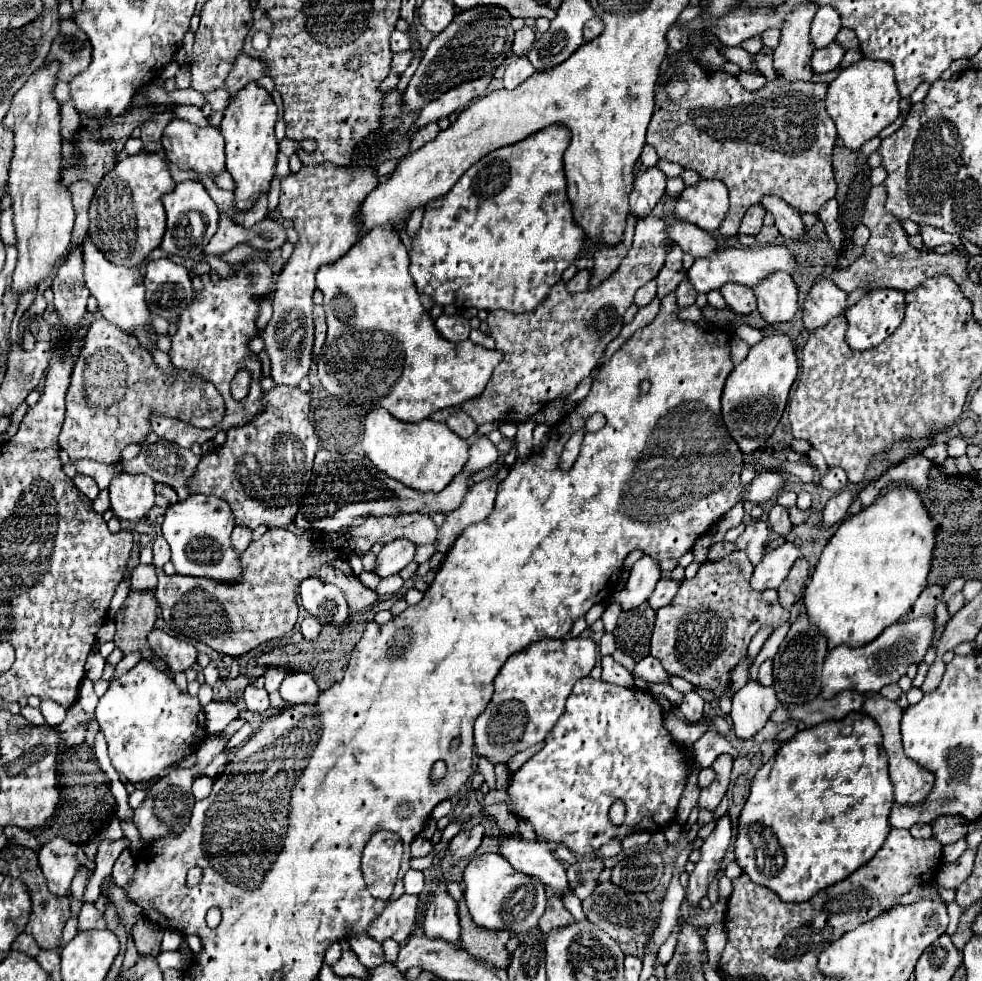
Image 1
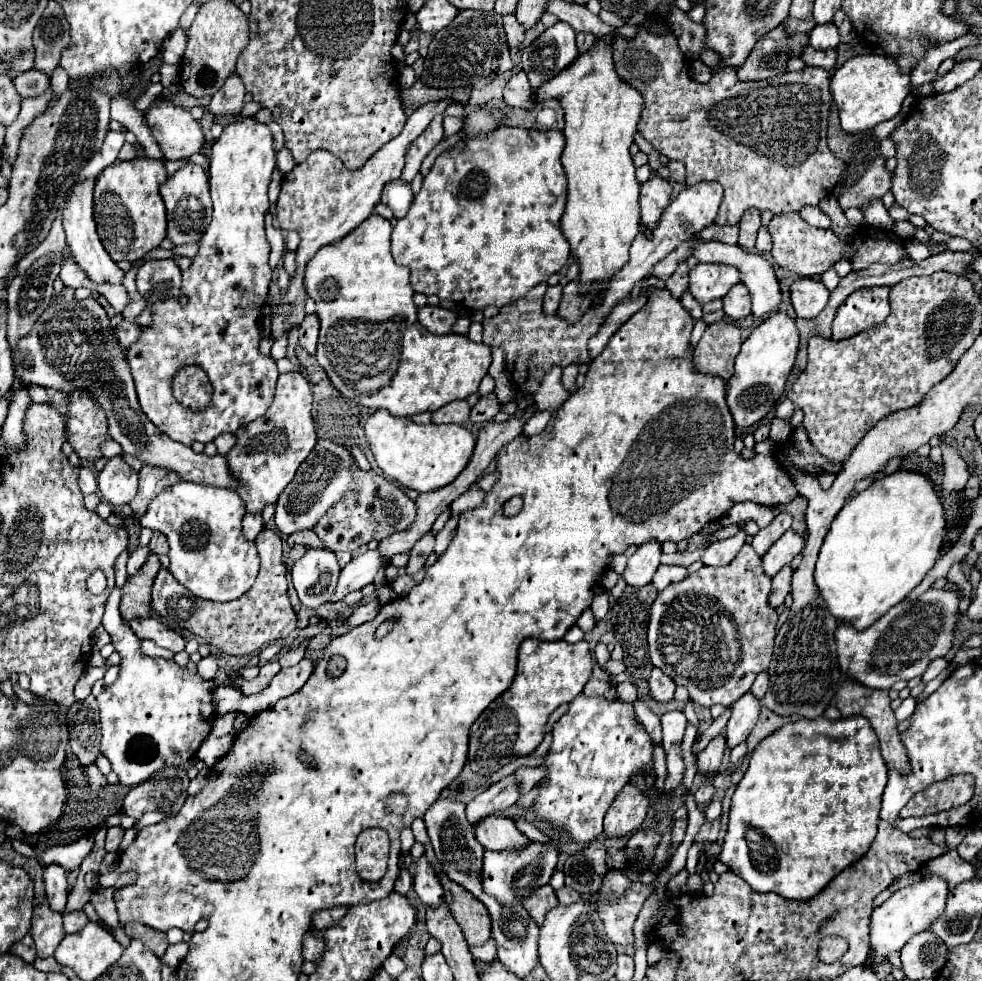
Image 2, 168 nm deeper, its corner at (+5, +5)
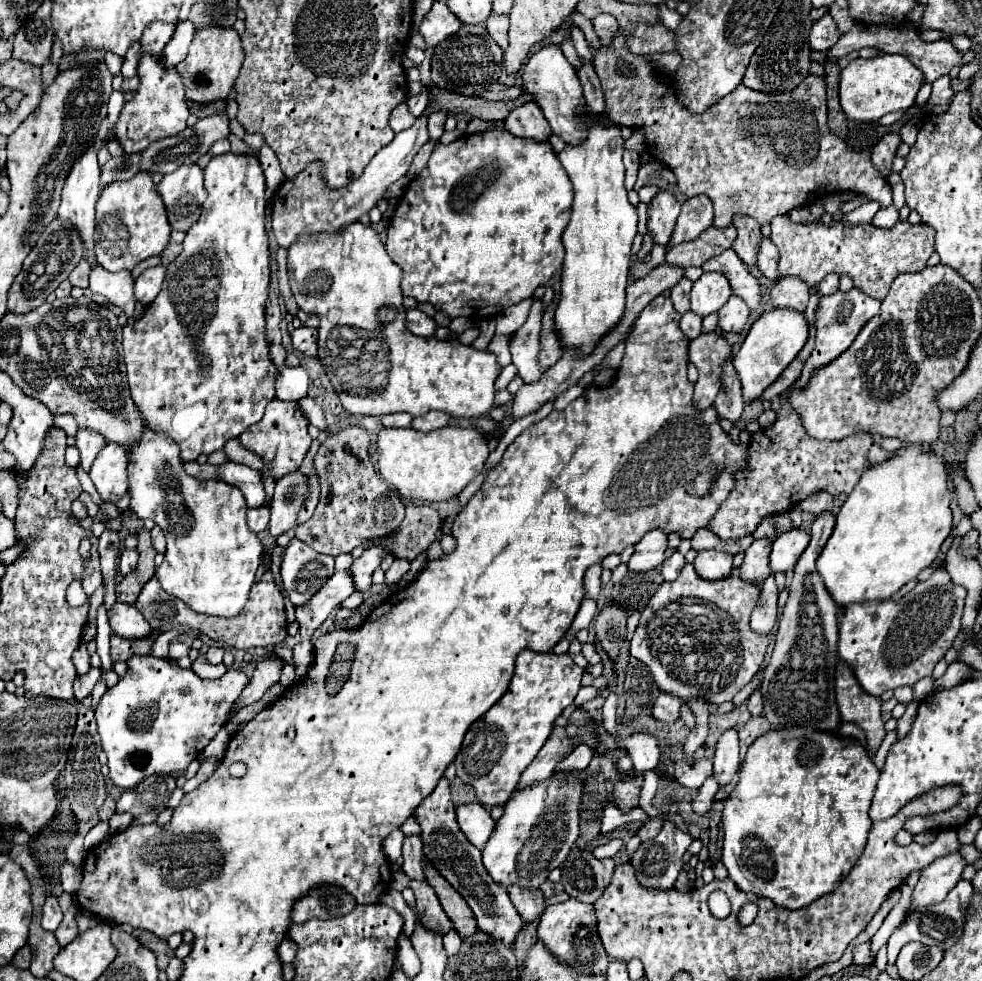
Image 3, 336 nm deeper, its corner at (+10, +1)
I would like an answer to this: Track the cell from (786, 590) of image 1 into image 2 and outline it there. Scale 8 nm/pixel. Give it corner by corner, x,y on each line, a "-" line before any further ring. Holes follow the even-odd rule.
784,566
774,578
772,578
772,592
770,592
770,600
768,604
772,608
780,608
790,592
790,580
792,580
792,570
790,566

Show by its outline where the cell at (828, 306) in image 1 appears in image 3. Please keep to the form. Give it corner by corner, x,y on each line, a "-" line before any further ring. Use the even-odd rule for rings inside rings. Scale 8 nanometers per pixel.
791,276
777,280
777,284
771,290
771,298
777,308
793,308
797,312
805,312
809,296
811,296
809,286
801,278

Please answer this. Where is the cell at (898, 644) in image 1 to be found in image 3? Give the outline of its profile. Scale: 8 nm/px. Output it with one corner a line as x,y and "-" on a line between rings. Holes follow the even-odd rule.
935,570
931,578
919,582
899,602
885,600
885,604
873,604
873,608
865,608
865,604
851,604
849,608
845,608
845,614
839,620
839,658
851,666
863,690
871,696
881,696
885,690
895,690
899,686
913,686
921,678
931,676
935,664
951,648
961,628
963,604
965,588
953,584
947,570

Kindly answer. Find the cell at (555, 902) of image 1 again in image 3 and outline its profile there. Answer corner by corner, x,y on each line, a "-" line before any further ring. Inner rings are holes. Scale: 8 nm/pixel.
513,886
513,888
507,888
507,892
513,900
513,906
517,908
517,912
521,914
521,918
525,922
533,922
543,914
545,898
543,898
543,892
539,888

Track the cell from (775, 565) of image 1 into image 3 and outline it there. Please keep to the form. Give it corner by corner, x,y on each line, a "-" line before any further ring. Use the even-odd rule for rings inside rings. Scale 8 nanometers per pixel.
793,528
781,536
777,536
777,540
773,542
773,550
769,556
769,568
771,572
785,572
785,570
793,570
795,562
799,560
801,552
807,548
809,544
809,534
805,530

